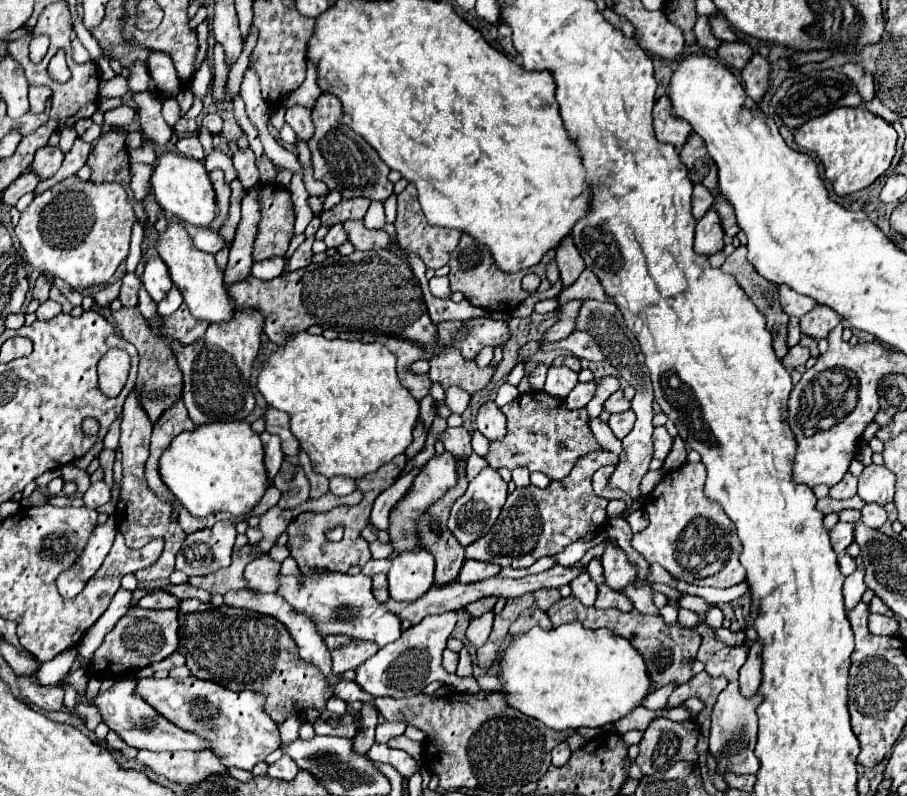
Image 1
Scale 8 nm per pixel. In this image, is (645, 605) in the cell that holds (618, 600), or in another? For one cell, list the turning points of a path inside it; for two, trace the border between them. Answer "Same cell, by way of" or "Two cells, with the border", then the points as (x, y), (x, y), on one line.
Two cells, with the border (620, 592), (622, 593), (622, 595), (625, 595), (632, 602), (632, 605), (635, 608)

